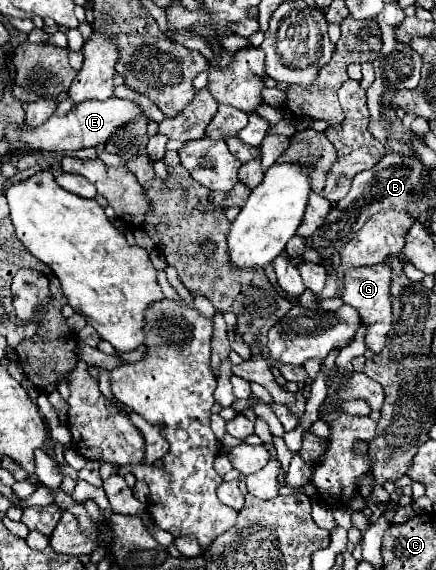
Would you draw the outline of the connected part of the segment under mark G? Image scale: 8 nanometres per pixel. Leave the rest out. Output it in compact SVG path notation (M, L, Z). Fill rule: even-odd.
M378 263L372 267L358 267L358 269L348 269L344 275L344 303L352 305L358 309L358 313L364 317L364 323L368 325L366 333L366 345L378 353L384 347L386 333L390 331L392 325L392 309L390 309L390 279L392 279L392 269L388 263Z

